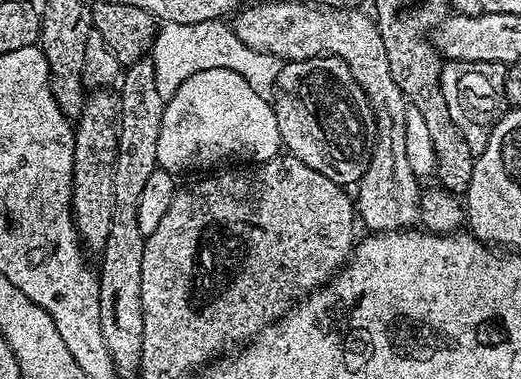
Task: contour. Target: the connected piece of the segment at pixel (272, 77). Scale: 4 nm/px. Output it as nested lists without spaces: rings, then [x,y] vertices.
[[[224,20],[190,25],[162,24],[153,39],[151,56],[155,67],[155,87],[159,87],[159,95],[165,102],[171,99],[171,95],[175,95],[175,91],[179,91],[183,82],[191,79],[191,75],[212,69],[235,71],[235,75],[243,75],[243,79],[251,83],[258,95],[272,98],[283,64],[270,53],[260,53],[247,47],[247,43],[243,43],[239,40],[239,35],[235,35],[232,24]]]

